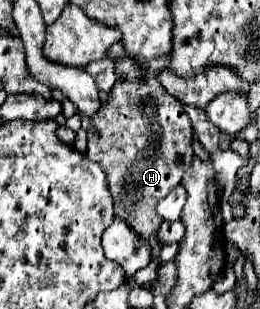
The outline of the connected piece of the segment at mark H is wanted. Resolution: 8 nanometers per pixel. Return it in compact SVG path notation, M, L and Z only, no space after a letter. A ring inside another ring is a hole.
M133 57L115 59L115 75L117 81L109 93L109 101L91 117L87 157L97 161L107 175L115 201L115 215L125 219L125 223L151 243L155 257L161 247L155 239L161 225L155 207L159 199L177 187L191 165L191 121L185 115L181 101L165 93L157 73L143 71Z

